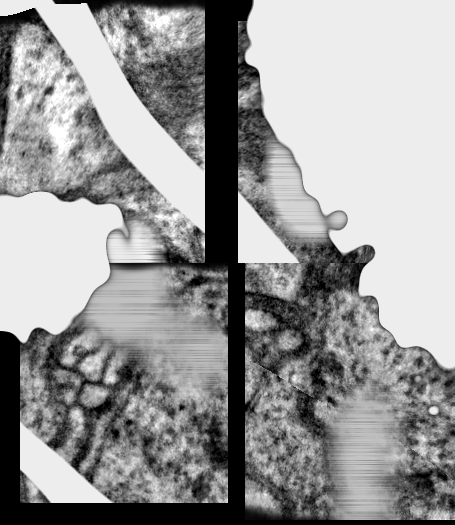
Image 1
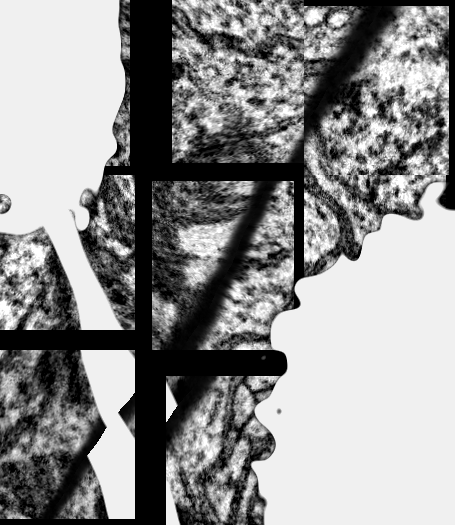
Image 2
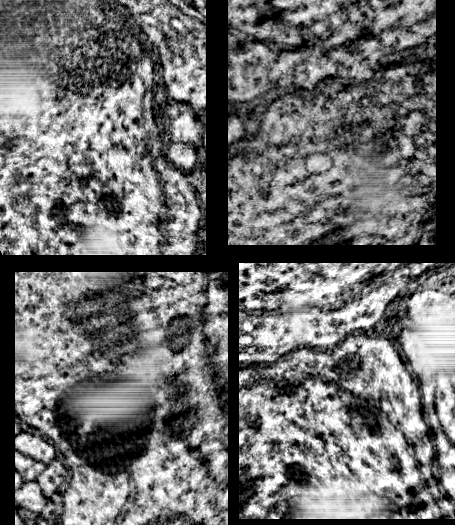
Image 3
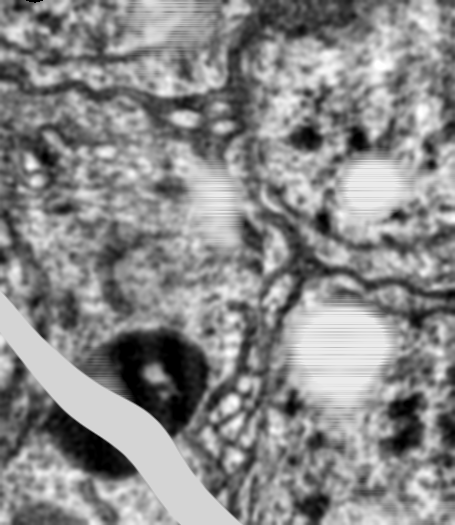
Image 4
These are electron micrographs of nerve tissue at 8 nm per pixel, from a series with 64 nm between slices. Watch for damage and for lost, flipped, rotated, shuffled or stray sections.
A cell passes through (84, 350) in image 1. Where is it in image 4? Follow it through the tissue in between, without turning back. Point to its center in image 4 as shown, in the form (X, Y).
(228, 403)

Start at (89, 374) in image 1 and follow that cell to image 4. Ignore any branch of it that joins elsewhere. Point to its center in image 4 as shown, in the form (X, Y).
(229, 431)

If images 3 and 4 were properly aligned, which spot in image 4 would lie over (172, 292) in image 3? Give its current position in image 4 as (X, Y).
(57, 260)

